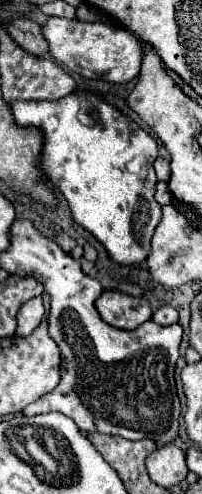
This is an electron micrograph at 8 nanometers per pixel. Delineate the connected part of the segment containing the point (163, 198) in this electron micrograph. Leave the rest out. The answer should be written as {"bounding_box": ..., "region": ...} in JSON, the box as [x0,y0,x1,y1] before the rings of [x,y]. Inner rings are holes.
{"bounding_box":[155,181,171,205],"region":[[[157,181],[157,185],[155,185],[155,201],[159,205],[171,203],[171,191],[169,191],[169,187],[167,187],[165,181]]]}

